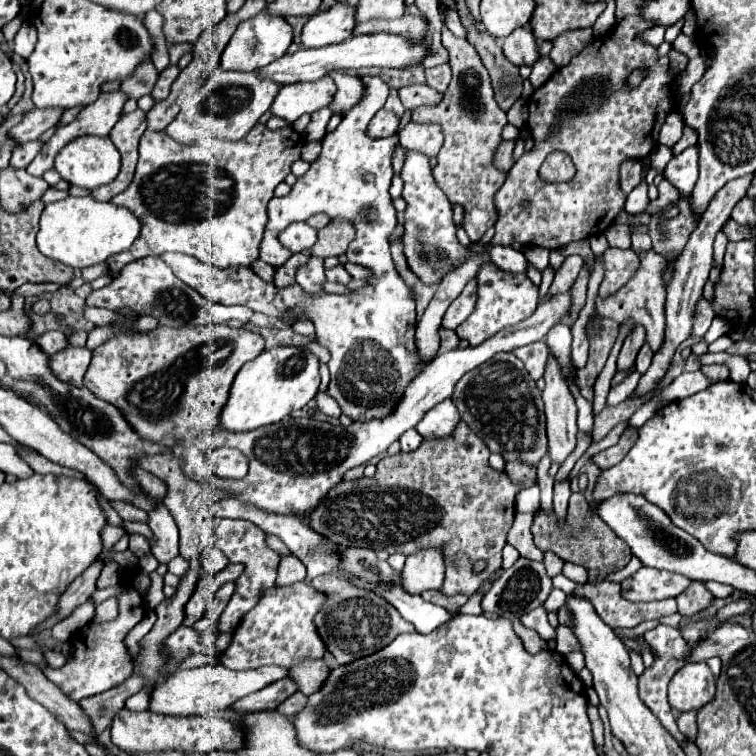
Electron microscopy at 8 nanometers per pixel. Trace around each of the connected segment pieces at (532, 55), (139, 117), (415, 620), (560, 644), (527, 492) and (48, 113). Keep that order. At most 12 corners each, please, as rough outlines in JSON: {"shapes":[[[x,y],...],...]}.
{"shapes":[[[517,28],[503,40],[503,54],[515,66],[539,58],[533,32]],[[135,110],[113,126],[109,138],[121,152],[121,172],[91,192],[109,202],[135,176],[146,114]],[[383,582],[389,600],[419,634],[429,634],[451,618],[445,608]],[[559,624],[557,650],[579,650],[577,638],[567,626]],[[533,484],[517,494],[519,512],[539,512],[539,486]],[[35,108],[9,130],[17,146],[59,122],[59,108]]]}

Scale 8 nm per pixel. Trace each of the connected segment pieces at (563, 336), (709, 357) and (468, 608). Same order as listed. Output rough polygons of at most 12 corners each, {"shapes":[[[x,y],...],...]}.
{"shapes":[[[557,322],[545,336],[563,380],[577,386],[577,368],[571,360],[573,334]],[[726,352],[706,353],[702,366],[726,364],[730,379],[745,383],[751,369],[742,356]],[[503,568],[493,574],[491,580],[483,582],[467,604],[461,608],[463,614],[481,614],[481,596],[499,578]]]}

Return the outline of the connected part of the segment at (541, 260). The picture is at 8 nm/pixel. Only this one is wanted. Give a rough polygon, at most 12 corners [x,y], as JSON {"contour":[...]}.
{"contour":[[528,246],[527,261],[543,271],[549,264],[550,251]]}

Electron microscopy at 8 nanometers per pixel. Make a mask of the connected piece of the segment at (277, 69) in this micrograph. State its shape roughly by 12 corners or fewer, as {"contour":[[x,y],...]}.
{"contour":[[397,34],[351,36],[255,70],[279,86],[333,70],[405,68],[429,48]]}

